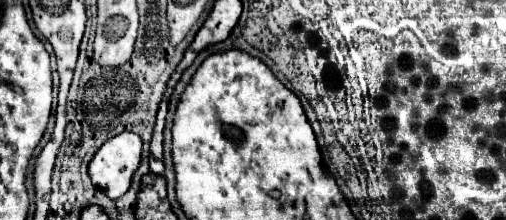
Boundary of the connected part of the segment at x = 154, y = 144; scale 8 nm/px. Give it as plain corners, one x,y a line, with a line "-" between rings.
164,115
156,117
154,125
154,135
150,141
150,171
162,175
164,173
164,163
162,163
162,131
164,131

